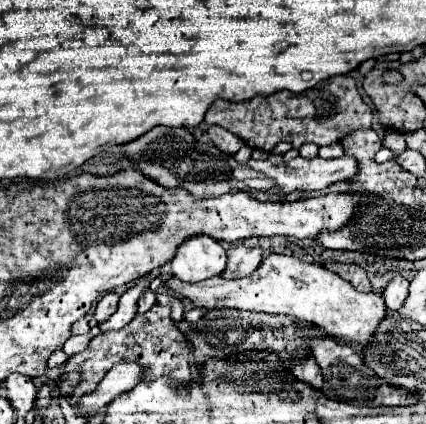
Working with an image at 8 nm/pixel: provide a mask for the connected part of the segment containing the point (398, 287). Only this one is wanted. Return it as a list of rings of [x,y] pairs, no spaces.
[[[396,275],[390,283],[388,283],[388,287],[384,289],[384,301],[386,301],[386,307],[390,309],[390,311],[398,311],[402,305],[404,305],[404,301],[406,301],[406,297],[408,297],[408,281],[404,279],[404,277],[400,277],[400,275]]]

